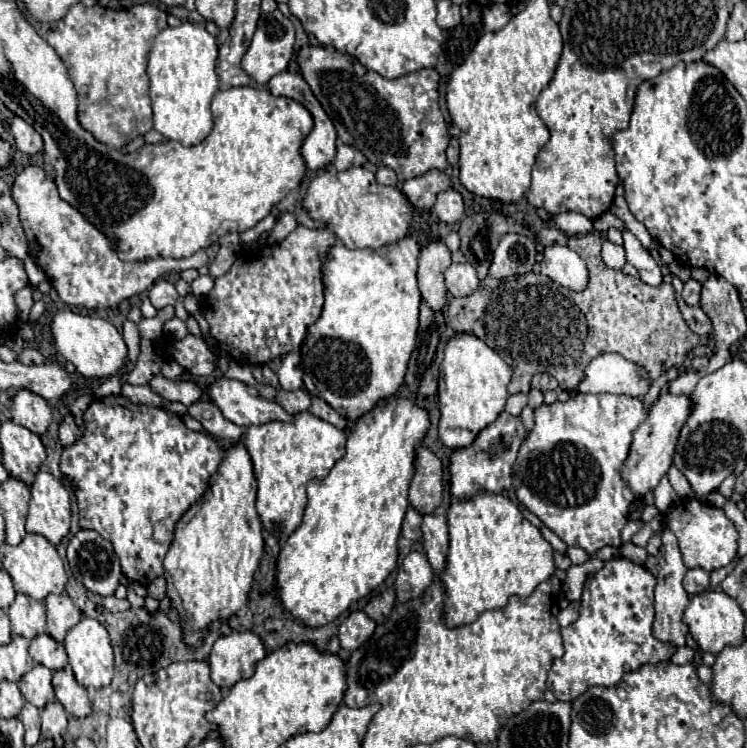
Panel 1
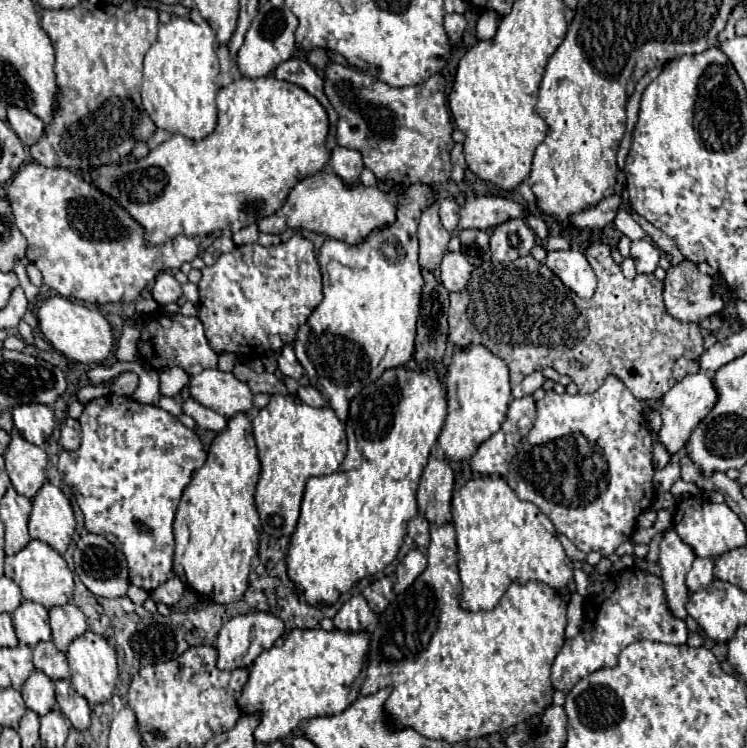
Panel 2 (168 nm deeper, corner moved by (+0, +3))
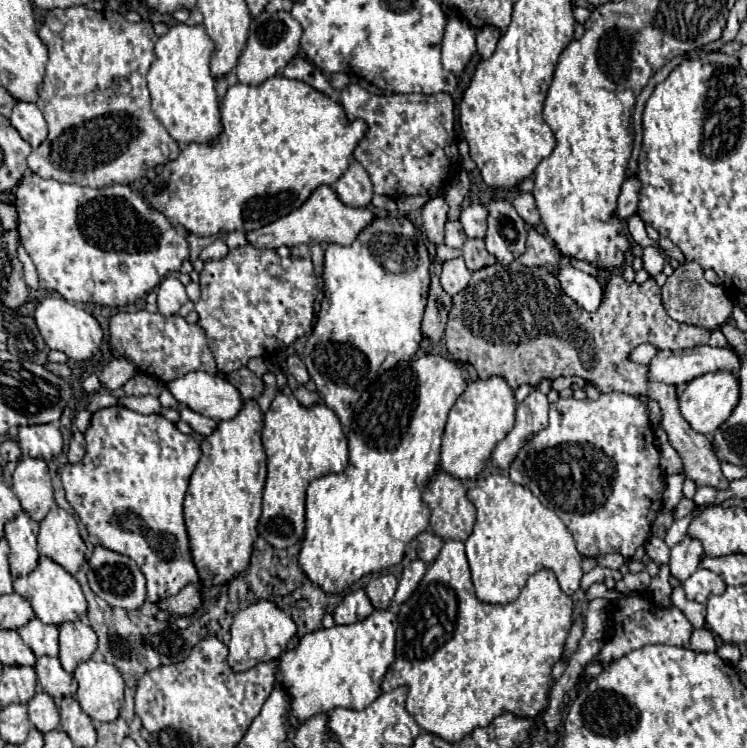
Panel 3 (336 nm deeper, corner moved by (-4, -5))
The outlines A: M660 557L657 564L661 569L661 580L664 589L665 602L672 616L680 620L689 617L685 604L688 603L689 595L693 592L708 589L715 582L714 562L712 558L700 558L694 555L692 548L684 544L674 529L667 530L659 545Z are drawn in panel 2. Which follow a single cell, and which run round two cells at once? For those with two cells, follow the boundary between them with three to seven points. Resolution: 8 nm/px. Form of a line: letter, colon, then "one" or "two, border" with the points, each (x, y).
A: two, border (696, 556), (692, 560), (691, 567), (685, 576), (685, 586), (690, 593)

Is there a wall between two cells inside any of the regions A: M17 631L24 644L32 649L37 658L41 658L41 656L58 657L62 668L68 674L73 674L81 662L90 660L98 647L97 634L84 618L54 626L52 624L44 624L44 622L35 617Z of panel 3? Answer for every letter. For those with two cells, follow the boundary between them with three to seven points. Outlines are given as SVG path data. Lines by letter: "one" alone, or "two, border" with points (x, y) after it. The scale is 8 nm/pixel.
A: two, border (59, 626), (58, 641), (57, 656)

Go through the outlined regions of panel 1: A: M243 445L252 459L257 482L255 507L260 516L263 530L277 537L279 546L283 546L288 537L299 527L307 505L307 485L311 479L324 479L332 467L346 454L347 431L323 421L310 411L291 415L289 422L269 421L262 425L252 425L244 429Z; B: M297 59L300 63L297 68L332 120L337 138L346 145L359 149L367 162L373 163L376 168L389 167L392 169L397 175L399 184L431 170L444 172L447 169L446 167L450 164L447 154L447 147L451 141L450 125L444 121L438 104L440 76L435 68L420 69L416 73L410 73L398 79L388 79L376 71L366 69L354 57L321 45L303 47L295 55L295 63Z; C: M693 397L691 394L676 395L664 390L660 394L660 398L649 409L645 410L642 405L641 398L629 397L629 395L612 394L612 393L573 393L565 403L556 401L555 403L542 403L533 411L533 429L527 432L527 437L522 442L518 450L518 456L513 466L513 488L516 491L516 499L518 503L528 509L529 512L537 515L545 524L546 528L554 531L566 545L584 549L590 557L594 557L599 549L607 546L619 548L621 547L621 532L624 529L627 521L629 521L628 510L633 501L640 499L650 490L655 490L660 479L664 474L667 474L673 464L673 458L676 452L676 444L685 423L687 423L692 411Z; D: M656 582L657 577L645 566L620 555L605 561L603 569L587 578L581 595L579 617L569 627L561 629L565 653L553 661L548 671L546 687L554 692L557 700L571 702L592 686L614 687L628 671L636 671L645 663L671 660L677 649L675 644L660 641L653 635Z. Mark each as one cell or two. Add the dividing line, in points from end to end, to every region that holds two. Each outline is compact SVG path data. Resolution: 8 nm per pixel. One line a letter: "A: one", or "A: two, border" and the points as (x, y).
A: one
B: one
C: two, border (648, 412), (646, 418), (635, 429), (627, 459), (620, 468), (621, 476), (639, 498)
D: one

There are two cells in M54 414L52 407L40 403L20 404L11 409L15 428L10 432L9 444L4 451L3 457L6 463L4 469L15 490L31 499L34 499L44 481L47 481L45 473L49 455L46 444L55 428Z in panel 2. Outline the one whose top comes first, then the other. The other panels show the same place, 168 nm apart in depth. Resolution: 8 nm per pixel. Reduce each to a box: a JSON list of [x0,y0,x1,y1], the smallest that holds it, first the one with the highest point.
[[11,404,55,447],[4,428,49,499]]

